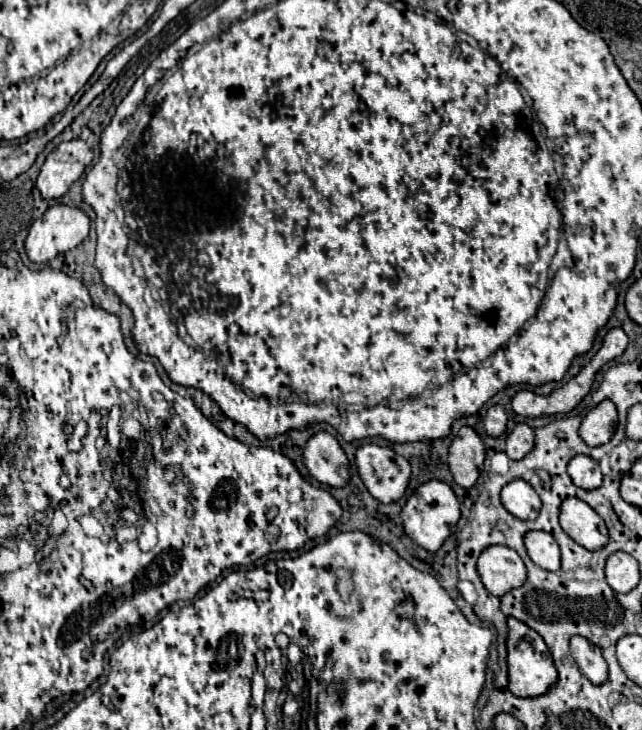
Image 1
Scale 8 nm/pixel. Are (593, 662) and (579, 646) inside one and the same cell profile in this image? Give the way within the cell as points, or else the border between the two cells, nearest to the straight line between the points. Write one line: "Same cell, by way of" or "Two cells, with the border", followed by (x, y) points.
Same cell, by way of (588, 654)

